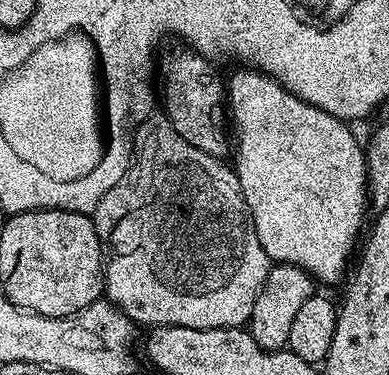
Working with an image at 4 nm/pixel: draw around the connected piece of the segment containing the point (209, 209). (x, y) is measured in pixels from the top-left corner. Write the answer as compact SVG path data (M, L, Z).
M152 115L144 123L140 123L140 127L134 132L134 156L130 163L130 168L127 169L125 177L120 179L120 183L116 187L112 187L112 191L108 191L108 195L104 195L104 199L100 199L100 203L95 207L92 214L92 220L99 239L102 240L102 248L104 250L104 293L105 296L118 306L131 321L137 323L139 326L157 327L159 325L175 325L176 327L192 327L193 329L232 329L235 327L242 327L249 322L252 315L252 307L256 303L256 295L260 295L260 291L264 287L264 279L270 273L271 259L264 251L264 247L260 247L260 239L256 235L256 227L254 220L250 214L248 203L244 199L244 191L240 187L240 179L237 173L225 160L208 155L204 151L200 151L200 147L192 147L192 143L188 143L188 139L184 139L184 135L180 135L180 131L176 131L176 127L172 127L172 123L165 115Z

